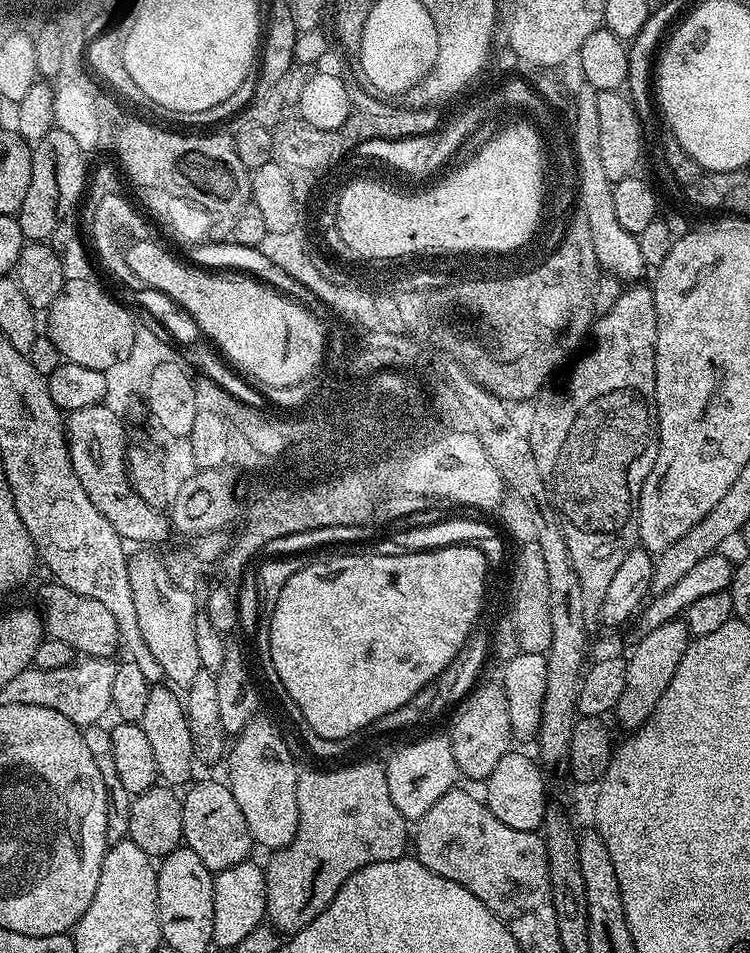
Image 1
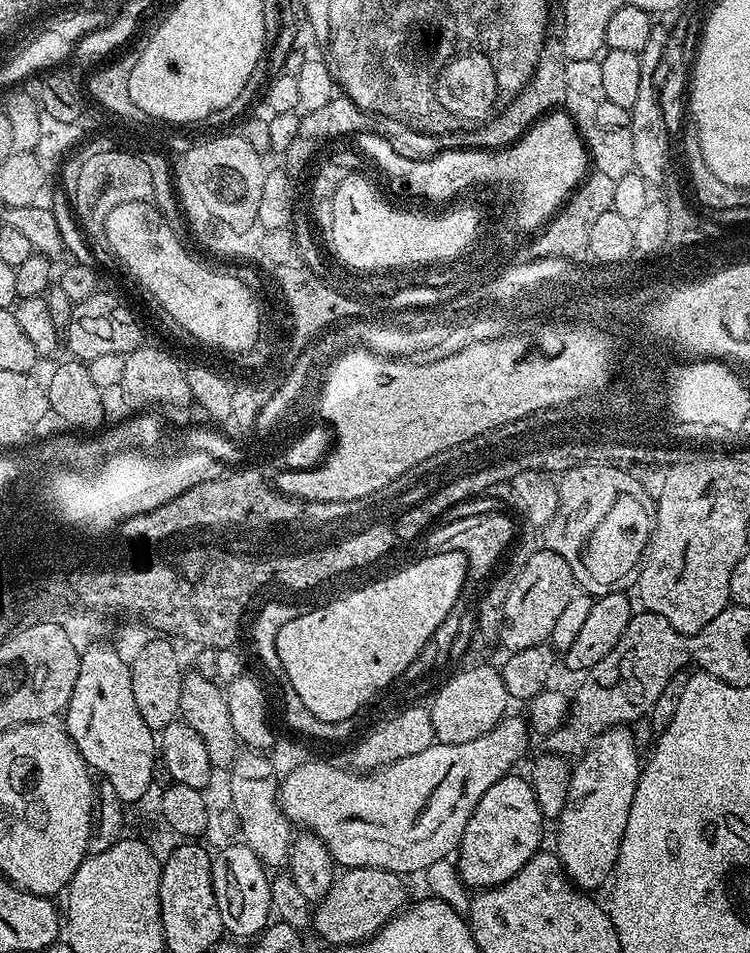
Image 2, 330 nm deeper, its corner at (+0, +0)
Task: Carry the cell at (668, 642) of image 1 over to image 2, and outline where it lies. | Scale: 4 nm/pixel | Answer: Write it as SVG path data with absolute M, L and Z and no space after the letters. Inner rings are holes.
M628 726L606 730L572 764L570 794L566 794L566 806L562 806L562 814L555 821L554 851L568 879L581 890L593 890L603 884L605 887L616 871L616 859L642 767L642 756L640 760L632 731Z

